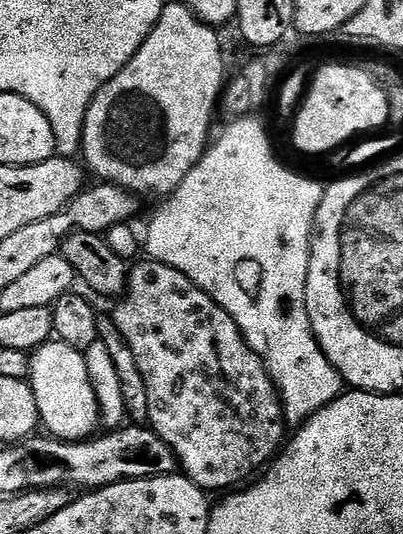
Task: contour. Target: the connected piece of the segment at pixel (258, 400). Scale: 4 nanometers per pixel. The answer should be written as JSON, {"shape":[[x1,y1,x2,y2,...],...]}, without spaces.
{"shape":[[143,260,140,266,132,265,130,267,126,291,118,299,117,305,119,307,113,310,115,323,125,344,129,344,129,348,133,352,133,360,137,360,137,368,141,368,141,376,145,376,145,388,149,388,150,429,154,430,157,436,161,436,161,440,165,440,165,444,169,444,173,448,173,452,179,458,182,473,190,482,200,486,204,492,212,492,211,490,227,492,238,487,240,485,238,482,250,470,255,470,258,466,266,467,280,453,285,442,285,435,289,430,288,423,283,416,283,402,279,399,275,382,269,376,267,365,254,350,249,348,249,344,243,339,243,334,237,328,233,316,229,316,229,312,225,312,225,308,218,306,206,292,197,288,197,284,193,284,193,280,189,280,189,276,177,272,171,266,150,260]]}

